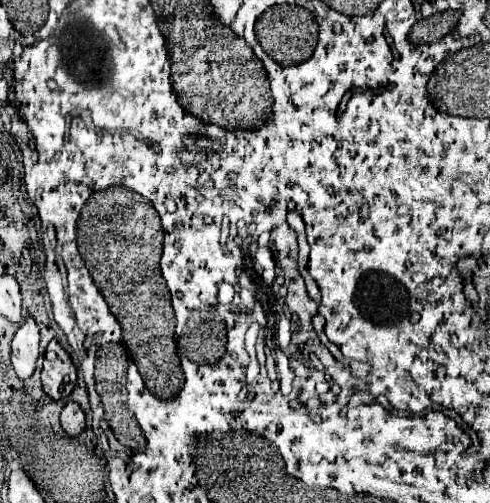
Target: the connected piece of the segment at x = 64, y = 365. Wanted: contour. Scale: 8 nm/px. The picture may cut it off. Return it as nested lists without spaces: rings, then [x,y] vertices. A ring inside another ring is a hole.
[[[51,341],[49,349],[53,349],[57,353],[55,361],[43,359],[43,371],[41,371],[41,383],[43,383],[43,391],[55,399],[61,401],[65,397],[71,395],[71,391],[77,385],[77,371],[75,365],[71,363],[69,353],[57,343]]]

